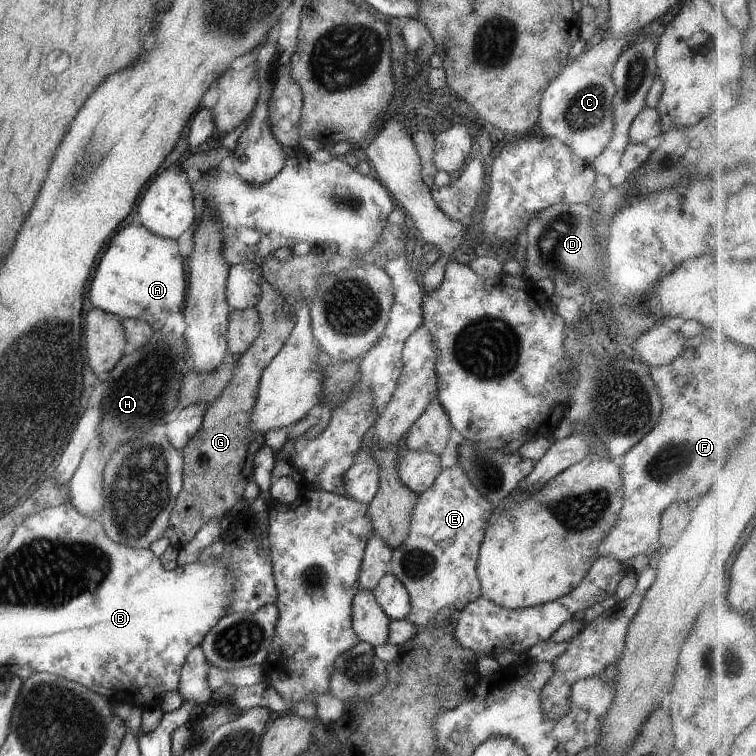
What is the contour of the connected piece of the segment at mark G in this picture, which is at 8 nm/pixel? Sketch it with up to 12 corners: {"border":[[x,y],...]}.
{"border":[[266,281],[256,340],[181,450],[164,531],[177,551],[230,515],[265,435],[251,413],[295,325]]}

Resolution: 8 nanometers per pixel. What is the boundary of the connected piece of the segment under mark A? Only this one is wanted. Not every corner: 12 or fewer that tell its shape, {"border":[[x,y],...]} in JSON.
{"border":[[128,225],[96,266],[90,302],[154,332],[180,318],[177,239]]}

